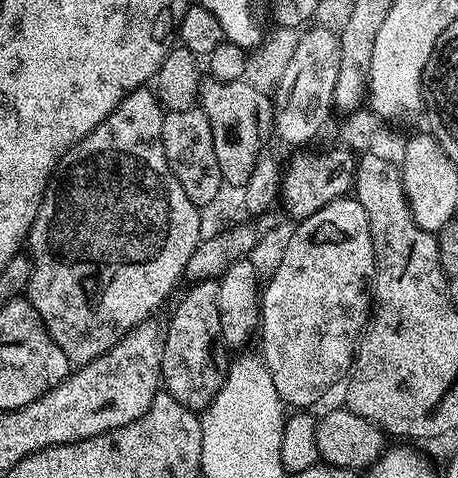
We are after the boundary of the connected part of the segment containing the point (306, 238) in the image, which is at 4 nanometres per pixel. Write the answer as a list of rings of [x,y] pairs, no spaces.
[[[353,198],[334,200],[328,206],[324,206],[324,210],[316,210],[316,214],[312,214],[307,220],[297,221],[292,238],[288,241],[279,265],[276,266],[274,272],[270,273],[260,292],[260,336],[262,332],[260,355],[266,362],[268,374],[272,374],[272,382],[280,394],[283,405],[290,407],[291,404],[291,409],[294,410],[309,409],[311,407],[309,404],[316,403],[338,379],[341,381],[349,373],[354,362],[354,354],[358,350],[359,339],[372,312],[372,296],[368,289],[371,287],[373,279],[374,251],[372,250],[372,234],[368,230],[368,214],[364,214],[364,206],[360,206],[358,200]]]

